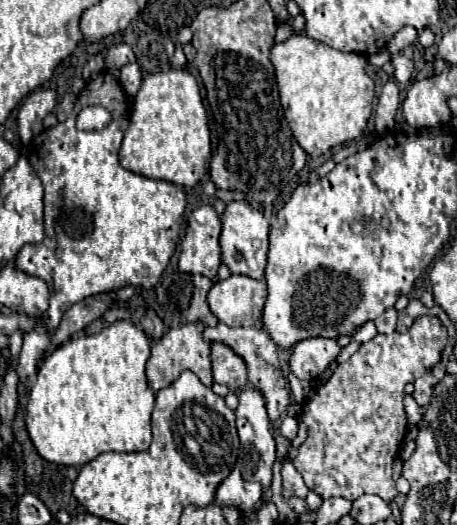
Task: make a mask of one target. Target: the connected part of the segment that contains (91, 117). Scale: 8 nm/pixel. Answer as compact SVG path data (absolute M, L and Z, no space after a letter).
M87 106L77 116L79 130L101 130L109 124L111 114L103 106Z

